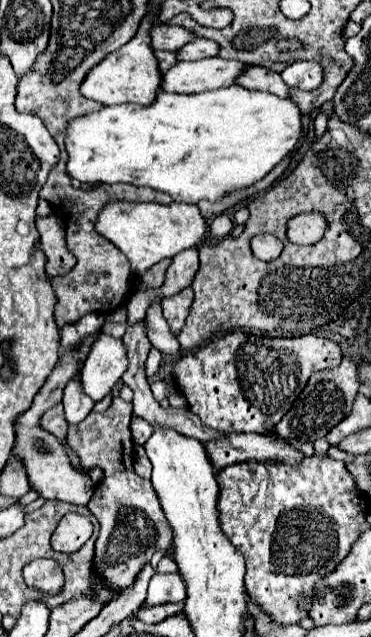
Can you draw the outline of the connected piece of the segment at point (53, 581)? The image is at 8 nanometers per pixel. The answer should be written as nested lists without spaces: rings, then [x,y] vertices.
[[[36,559],[24,567],[22,575],[32,589],[44,591],[46,595],[58,593],[64,585],[64,573],[54,559]]]

